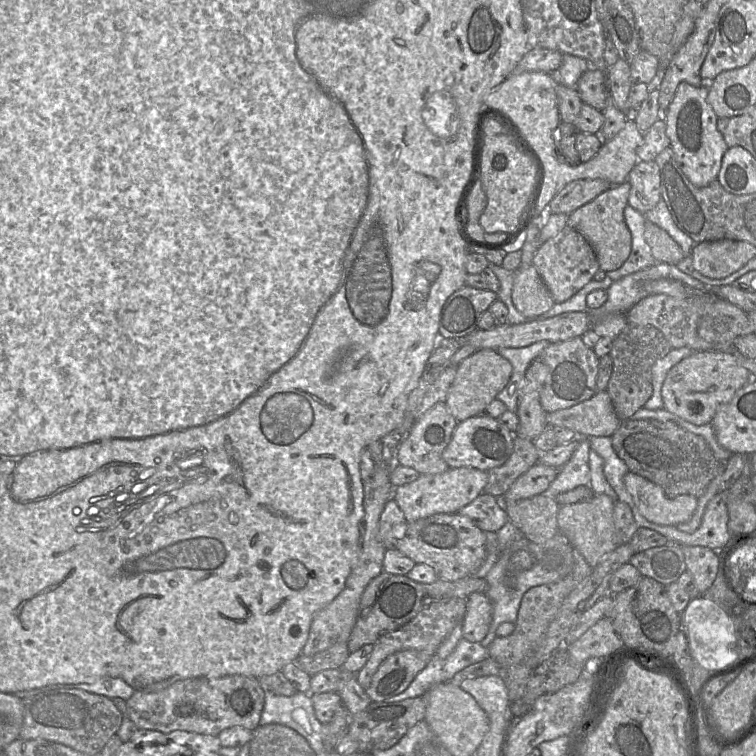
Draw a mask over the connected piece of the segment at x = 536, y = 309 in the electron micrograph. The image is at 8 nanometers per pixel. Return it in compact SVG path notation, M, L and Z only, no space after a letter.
M533 264L521 266L515 272L512 302L523 316L537 319L555 302Z

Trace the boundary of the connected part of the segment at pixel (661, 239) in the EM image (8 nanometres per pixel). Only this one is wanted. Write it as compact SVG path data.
M646 220L644 238L656 262L677 265L685 258L679 244L662 228Z

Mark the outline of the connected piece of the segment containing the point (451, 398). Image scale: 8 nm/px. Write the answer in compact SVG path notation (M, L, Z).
M496 350L475 351L457 367L455 379L445 401L449 412L458 422L479 415L507 385L511 375L512 364Z

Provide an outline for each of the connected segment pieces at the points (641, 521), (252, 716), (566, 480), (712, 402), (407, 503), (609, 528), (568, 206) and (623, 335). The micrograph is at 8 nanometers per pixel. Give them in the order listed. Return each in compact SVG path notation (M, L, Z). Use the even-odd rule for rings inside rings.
M729 489L717 493L707 504L701 524L693 533L686 533L674 525L658 525L643 517L636 505L629 505L639 527L653 529L664 535L669 542L680 545L709 547L723 555L726 547L733 542L728 530L727 498Z
M243 675L184 679L158 692L135 691L126 701L127 716L135 729L162 733L187 731L211 736L232 727L254 731L259 726L264 703L261 680Z
M580 437L578 446L572 457L558 469L555 479L545 493L556 498L559 494L579 485L589 485L591 481L589 437Z
M693 351L668 372L663 386L664 408L682 419L696 424L711 423L717 407L729 402L734 394L752 379L731 351Z
M473 467L448 468L438 474L420 474L413 482L394 488L393 498L409 521L439 514L458 513L465 505L484 492L488 473Z
M594 494L589 500L559 507L557 516L559 531L592 567L617 547L614 544L613 510L614 501L606 494Z
M581 179L568 183L550 202L547 214L567 214L591 202L612 185L601 179Z
M627 325L627 327L613 340L610 351L613 360L613 371L608 383L607 391L611 397L617 416L623 420L644 407L653 394L652 367L654 363L666 356L672 346L663 333L654 326Z

